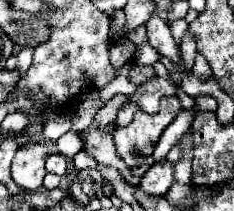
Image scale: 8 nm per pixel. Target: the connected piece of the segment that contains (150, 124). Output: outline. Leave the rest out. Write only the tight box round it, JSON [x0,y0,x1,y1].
[113,95,181,161]

